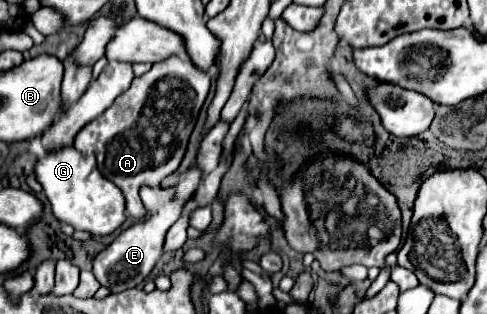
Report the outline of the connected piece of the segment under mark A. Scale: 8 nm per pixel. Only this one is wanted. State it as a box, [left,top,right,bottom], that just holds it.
[73,57,209,217]

